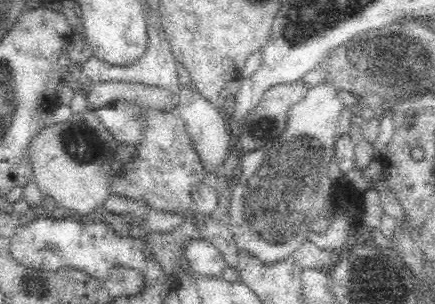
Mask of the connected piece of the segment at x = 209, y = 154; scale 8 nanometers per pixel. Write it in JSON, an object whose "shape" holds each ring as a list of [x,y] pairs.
{"shape":[[[179,82],[177,94],[180,98],[179,110],[177,112],[186,122],[186,128],[192,138],[192,143],[196,149],[201,153],[201,160],[204,162],[205,168],[208,170],[220,170],[228,154],[228,150],[232,150],[231,143],[234,138],[231,136],[229,120],[224,119],[214,104],[203,97],[195,88],[193,82],[185,84]]]}

